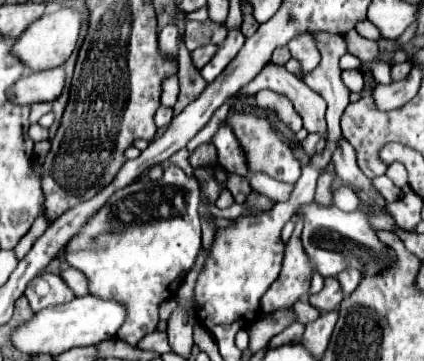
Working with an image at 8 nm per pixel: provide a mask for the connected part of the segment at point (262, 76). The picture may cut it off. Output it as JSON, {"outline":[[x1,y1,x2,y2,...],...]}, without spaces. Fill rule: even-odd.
{"outline":[[265,65,265,69,243,87,243,93,255,95,261,89,273,89,277,93,283,93,291,99,295,109,303,117,303,127,309,133,317,133,321,137,327,137,327,123,325,123,325,101,321,101,321,95,309,89,299,77,289,73,281,65]]}

